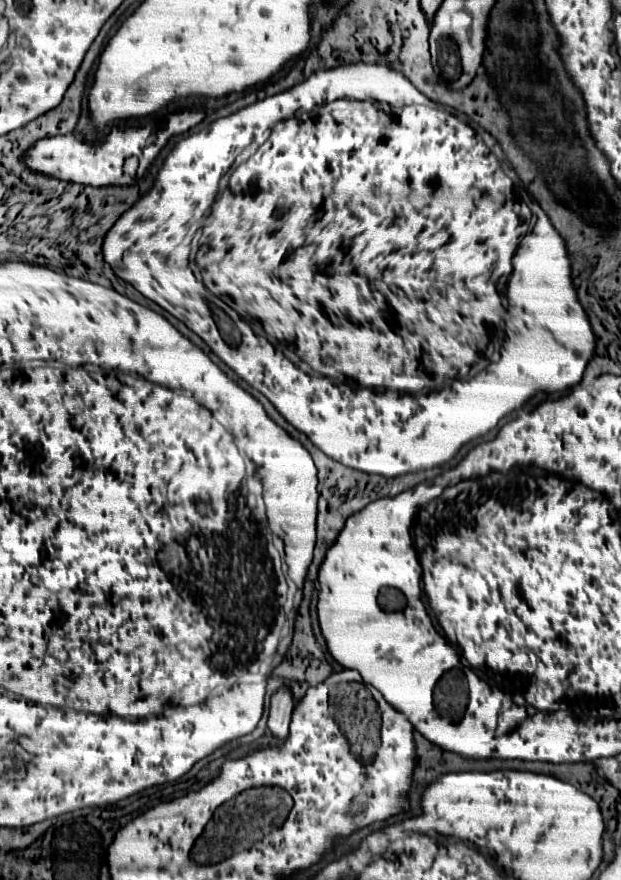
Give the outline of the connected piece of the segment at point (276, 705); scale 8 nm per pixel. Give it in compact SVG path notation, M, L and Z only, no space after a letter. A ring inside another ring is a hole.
M282 687L274 697L270 705L270 717L268 717L268 729L274 735L274 739L286 739L288 737L288 725L294 711L294 699L286 687Z

